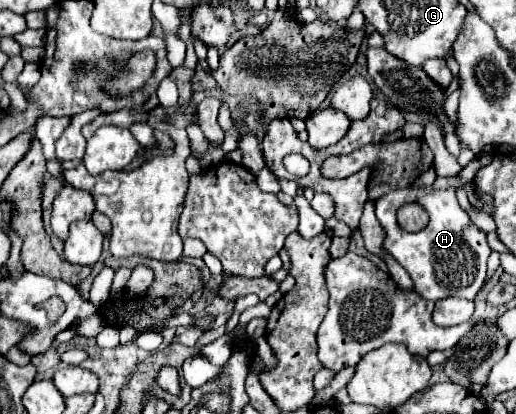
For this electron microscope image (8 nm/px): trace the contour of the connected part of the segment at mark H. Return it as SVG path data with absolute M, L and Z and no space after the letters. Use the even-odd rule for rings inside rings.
M415 187L397 189L375 201L375 213L385 229L383 251L387 251L403 269L411 275L415 283L415 291L427 301L439 301L445 297L463 297L475 299L477 291L485 281L487 257L491 253L487 245L485 233L473 225L471 217L461 209L457 201L457 193L453 187L449 189L433 189L433 187ZM405 203L419 203L429 211L429 225L419 233L407 233L397 225L395 213Z

